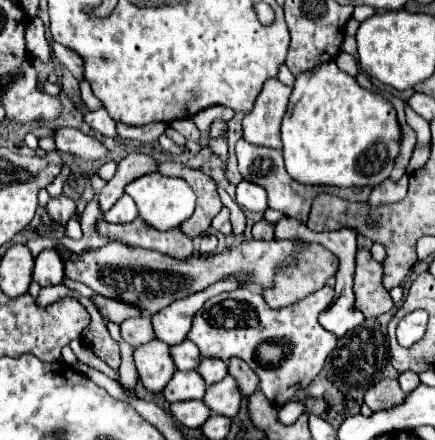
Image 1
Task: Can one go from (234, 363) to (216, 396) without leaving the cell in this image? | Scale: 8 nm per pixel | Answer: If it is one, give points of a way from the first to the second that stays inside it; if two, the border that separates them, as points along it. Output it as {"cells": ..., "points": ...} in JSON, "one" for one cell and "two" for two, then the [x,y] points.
{"cells":"two","points":[[228,375],[231,375],[236,380],[237,386],[239,387],[239,390],[241,391],[243,398]]}

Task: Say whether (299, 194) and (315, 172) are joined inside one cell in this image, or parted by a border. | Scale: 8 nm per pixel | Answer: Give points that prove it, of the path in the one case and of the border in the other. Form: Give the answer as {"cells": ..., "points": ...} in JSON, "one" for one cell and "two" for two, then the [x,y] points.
{"cells":"two","points":[[282,150],[285,168],[289,176],[292,179],[298,180],[301,184],[339,187],[340,189],[353,186],[368,186],[372,189]]}

